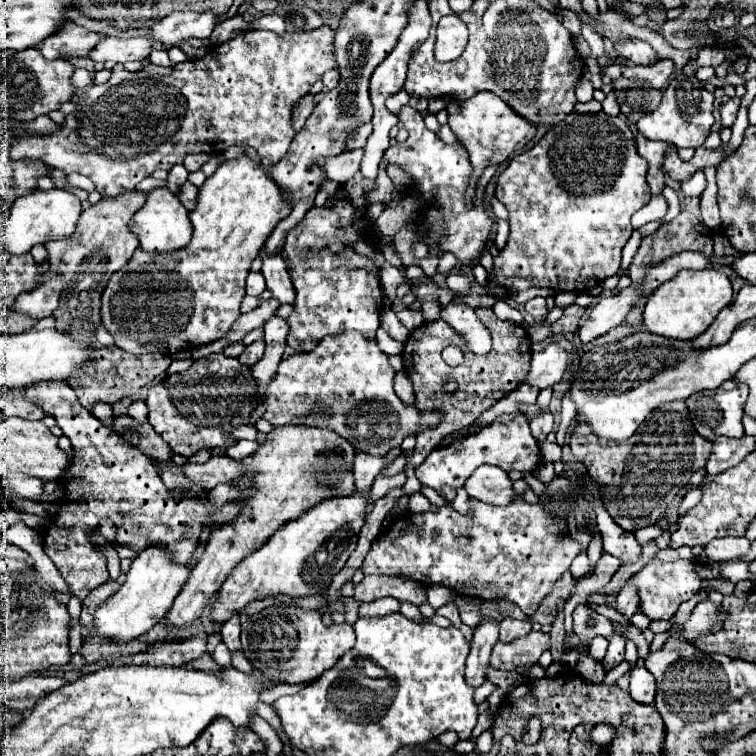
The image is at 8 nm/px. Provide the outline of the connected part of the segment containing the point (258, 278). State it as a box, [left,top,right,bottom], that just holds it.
[247,273,265,295]

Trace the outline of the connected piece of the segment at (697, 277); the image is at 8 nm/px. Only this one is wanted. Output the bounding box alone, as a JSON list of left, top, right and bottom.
[643,267,733,339]

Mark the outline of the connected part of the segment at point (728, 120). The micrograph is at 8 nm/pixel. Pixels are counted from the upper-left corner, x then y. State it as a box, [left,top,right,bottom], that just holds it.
[721,97,739,127]

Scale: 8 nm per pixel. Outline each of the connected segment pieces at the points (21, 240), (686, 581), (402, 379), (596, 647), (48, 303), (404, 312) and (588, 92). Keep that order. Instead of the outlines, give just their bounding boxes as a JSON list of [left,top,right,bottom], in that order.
[[3,189,81,255],[631,559,701,621],[395,371,415,405],[589,637,607,661],[13,275,63,317],[397,309,425,331],[575,77,595,103]]

